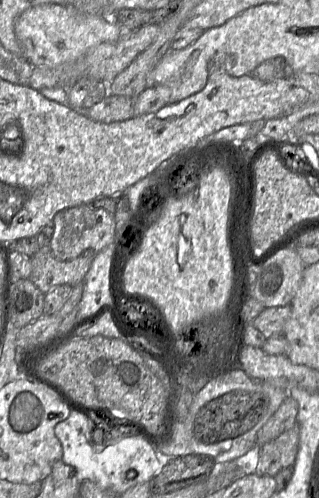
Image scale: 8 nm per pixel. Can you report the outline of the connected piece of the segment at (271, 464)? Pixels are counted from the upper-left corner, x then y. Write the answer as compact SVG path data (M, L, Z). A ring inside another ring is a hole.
M296 424L276 439L259 447L255 474L275 476L280 470L293 467L299 446L299 427Z

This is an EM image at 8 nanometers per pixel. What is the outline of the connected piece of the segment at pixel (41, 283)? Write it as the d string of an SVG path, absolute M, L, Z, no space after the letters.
M41 247L31 257L32 271L29 279L42 292L47 293L54 286L83 284L94 256L98 252L86 251L71 260L59 260L53 256L49 247Z

